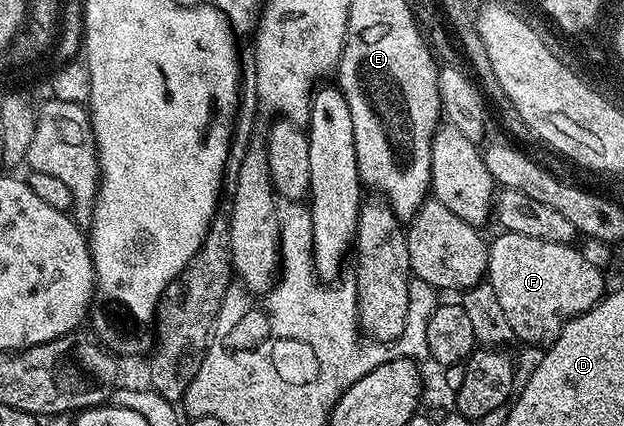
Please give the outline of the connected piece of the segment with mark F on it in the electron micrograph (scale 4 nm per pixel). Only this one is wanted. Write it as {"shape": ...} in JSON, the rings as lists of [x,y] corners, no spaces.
{"shape":[[[500,232],[497,235],[496,239],[491,239],[488,248],[486,281],[494,288],[498,296],[498,305],[506,315],[506,321],[517,339],[521,338],[532,346],[547,348],[560,334],[565,322],[585,314],[604,297],[605,275],[590,264],[575,245],[567,242],[554,244],[550,240],[534,240],[534,236],[518,236],[507,232]]]}

